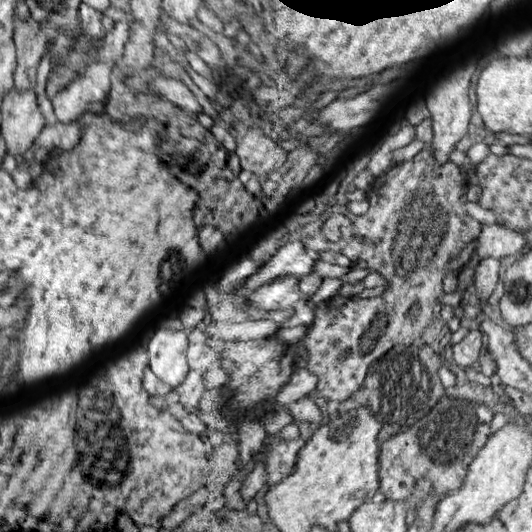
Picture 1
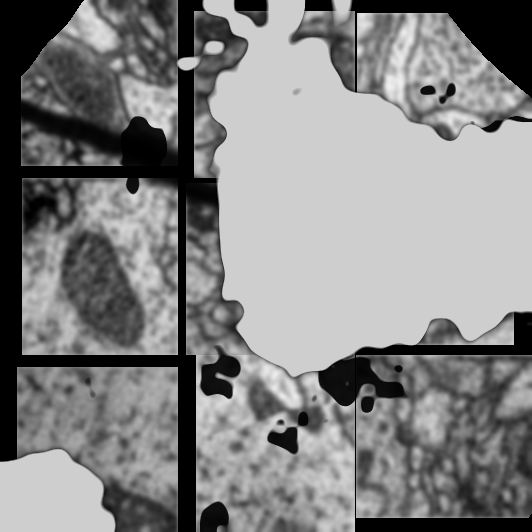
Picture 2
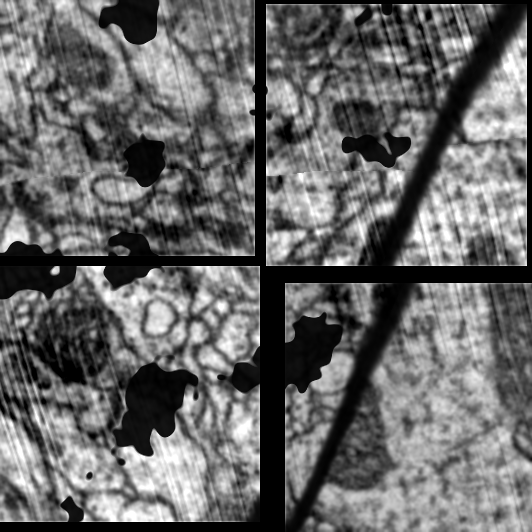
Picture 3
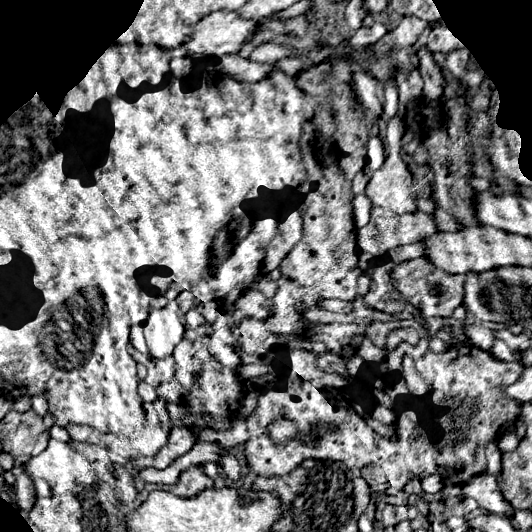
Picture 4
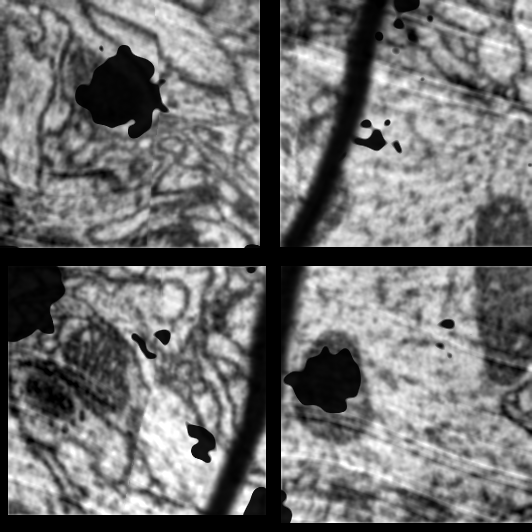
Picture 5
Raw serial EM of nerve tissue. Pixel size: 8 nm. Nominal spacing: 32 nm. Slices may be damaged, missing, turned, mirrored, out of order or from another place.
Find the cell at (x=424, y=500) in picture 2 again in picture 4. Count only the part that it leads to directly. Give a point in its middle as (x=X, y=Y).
(x=370, y=91)

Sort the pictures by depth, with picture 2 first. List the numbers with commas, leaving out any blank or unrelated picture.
2, 1, 4, 5, 3

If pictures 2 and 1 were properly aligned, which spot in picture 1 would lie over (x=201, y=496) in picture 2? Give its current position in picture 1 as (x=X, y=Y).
(x=50, y=280)

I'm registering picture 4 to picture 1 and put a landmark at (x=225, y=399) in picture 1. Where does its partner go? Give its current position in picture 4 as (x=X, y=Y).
(x=180, y=400)

